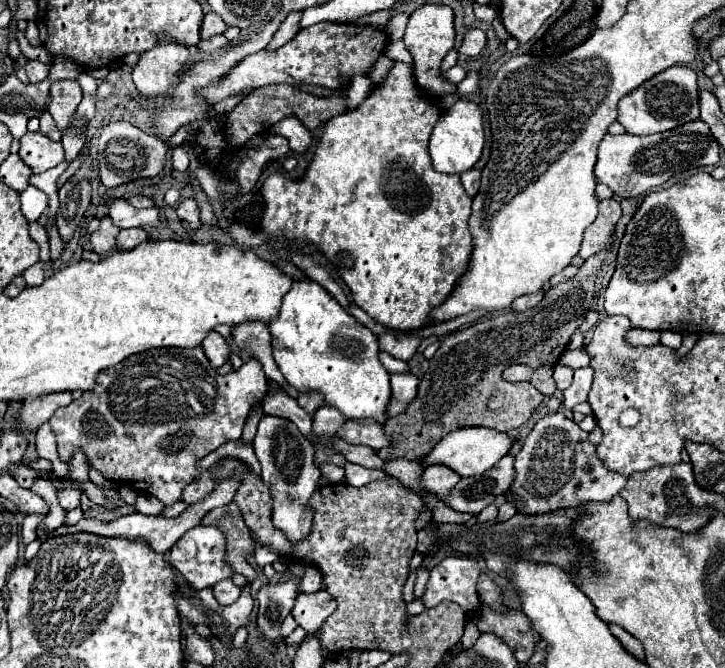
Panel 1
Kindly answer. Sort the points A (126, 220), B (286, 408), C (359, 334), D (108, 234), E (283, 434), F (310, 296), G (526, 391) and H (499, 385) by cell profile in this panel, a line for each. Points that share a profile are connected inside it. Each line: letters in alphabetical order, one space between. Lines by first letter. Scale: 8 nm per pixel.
A
B
C F
D
E
G H

